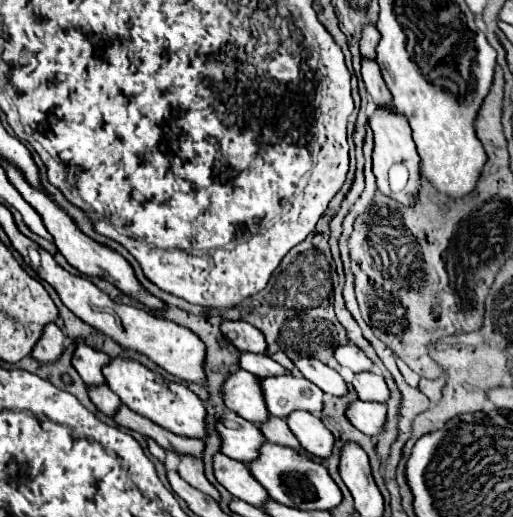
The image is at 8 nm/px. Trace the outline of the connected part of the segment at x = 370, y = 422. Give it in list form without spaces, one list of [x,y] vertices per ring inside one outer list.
[[[352,401],[346,411],[346,419],[360,429],[362,433],[374,437],[382,431],[384,421],[386,421],[386,405],[384,403],[374,403],[374,401]]]

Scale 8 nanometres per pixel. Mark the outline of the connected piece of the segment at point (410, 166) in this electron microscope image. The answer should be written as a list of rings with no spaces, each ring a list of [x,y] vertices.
[[[378,107],[368,117],[368,125],[374,131],[372,161],[374,161],[374,175],[376,175],[378,189],[384,195],[388,195],[404,205],[412,205],[416,201],[416,195],[420,189],[420,155],[412,141],[410,125],[408,125],[406,117],[402,113],[396,113],[396,109]]]

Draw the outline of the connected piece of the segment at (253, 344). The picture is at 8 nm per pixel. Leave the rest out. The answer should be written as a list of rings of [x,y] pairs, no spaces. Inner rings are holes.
[[[222,321],[220,331],[238,351],[266,353],[264,335],[254,325],[248,325],[246,321]]]

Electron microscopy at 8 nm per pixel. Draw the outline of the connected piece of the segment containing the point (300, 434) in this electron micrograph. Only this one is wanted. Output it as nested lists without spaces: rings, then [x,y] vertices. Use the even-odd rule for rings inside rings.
[[[296,411],[286,417],[286,423],[288,423],[290,431],[296,435],[296,439],[304,451],[308,451],[310,455],[320,457],[320,459],[326,459],[330,455],[334,437],[324,427],[320,417],[312,415],[312,413]]]

